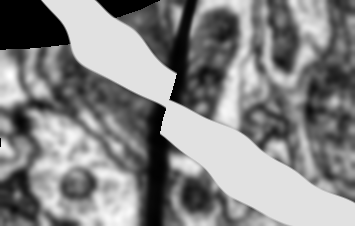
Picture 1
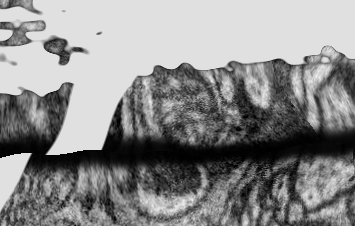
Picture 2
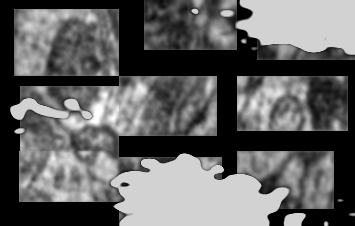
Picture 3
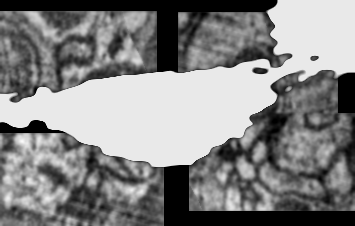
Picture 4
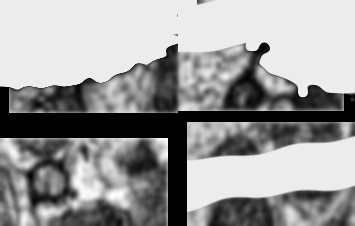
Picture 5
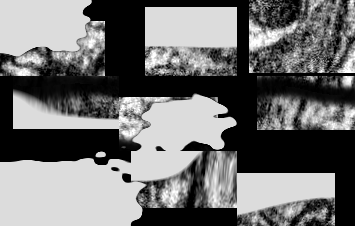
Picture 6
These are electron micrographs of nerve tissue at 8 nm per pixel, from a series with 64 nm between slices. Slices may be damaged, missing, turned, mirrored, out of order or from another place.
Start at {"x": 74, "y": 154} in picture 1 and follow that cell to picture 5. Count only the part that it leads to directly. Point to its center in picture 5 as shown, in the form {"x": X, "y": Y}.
{"x": 121, "y": 101}

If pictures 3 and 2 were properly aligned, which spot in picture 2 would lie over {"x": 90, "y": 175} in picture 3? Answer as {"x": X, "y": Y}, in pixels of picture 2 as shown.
{"x": 125, "y": 210}

